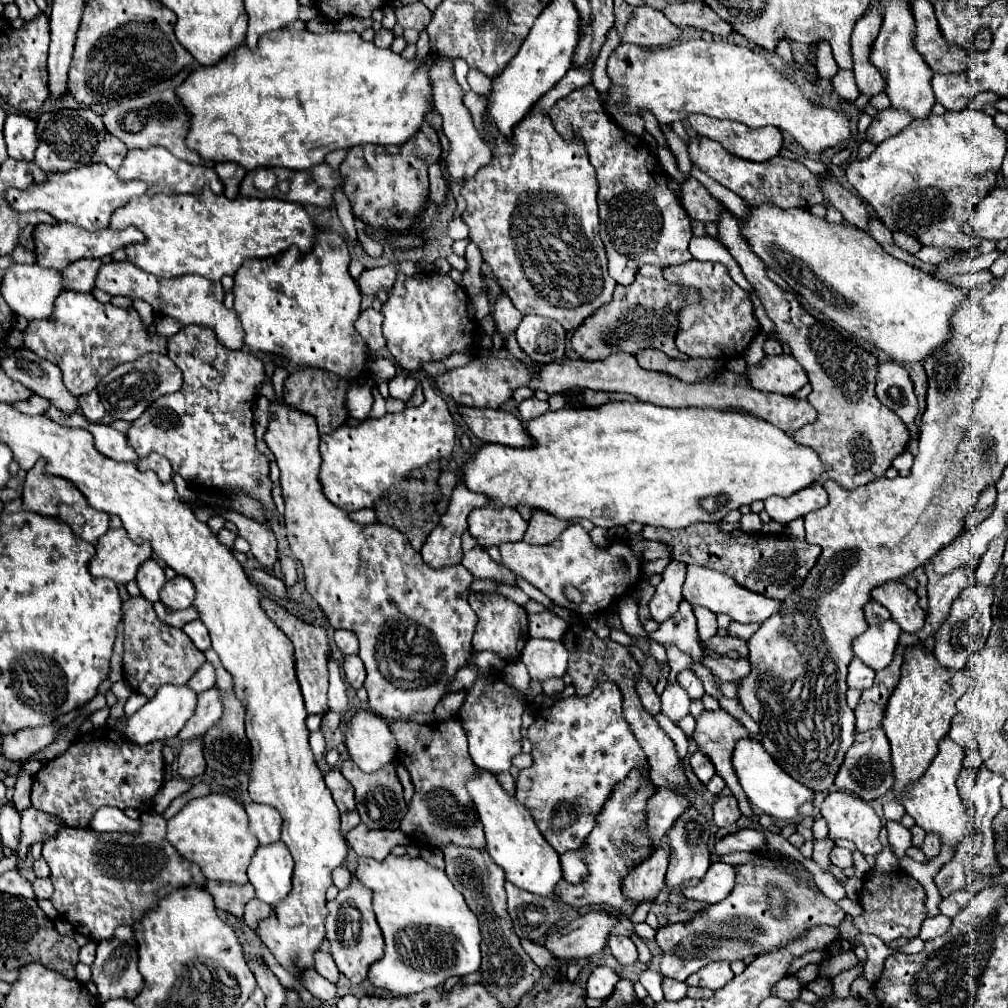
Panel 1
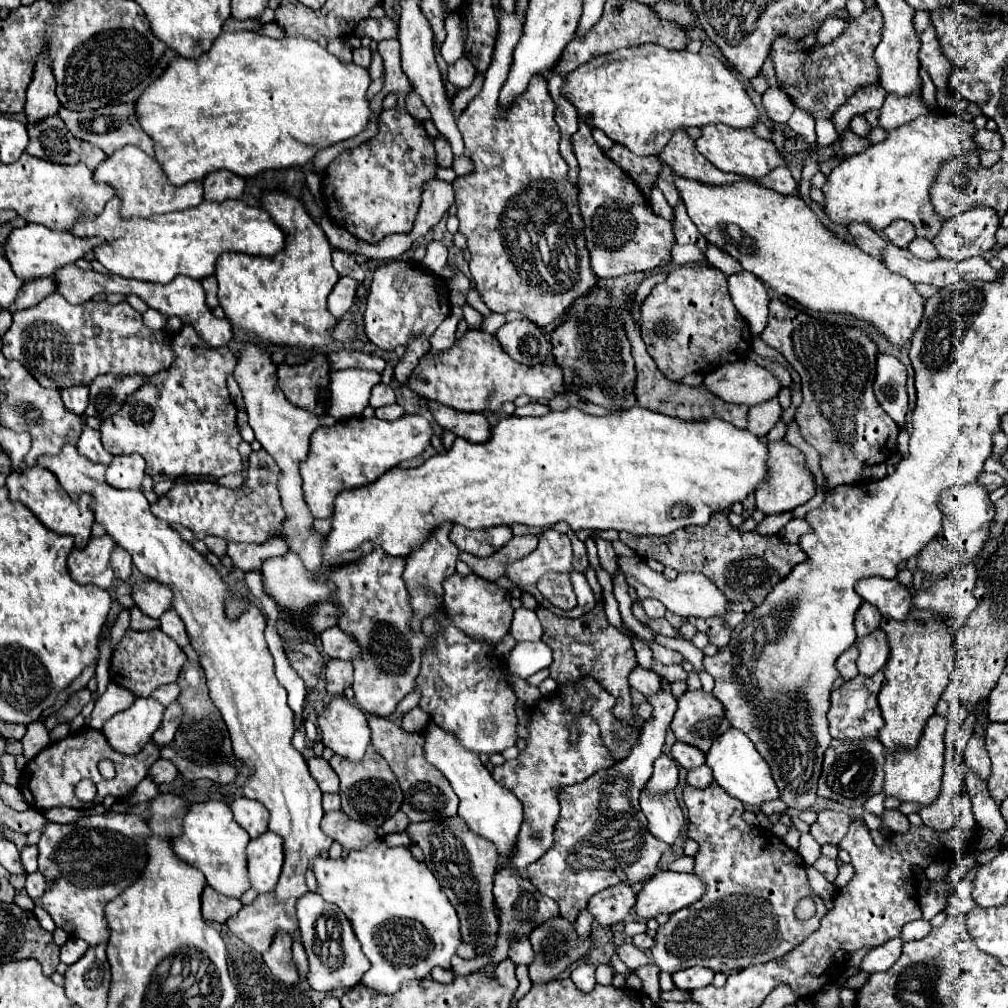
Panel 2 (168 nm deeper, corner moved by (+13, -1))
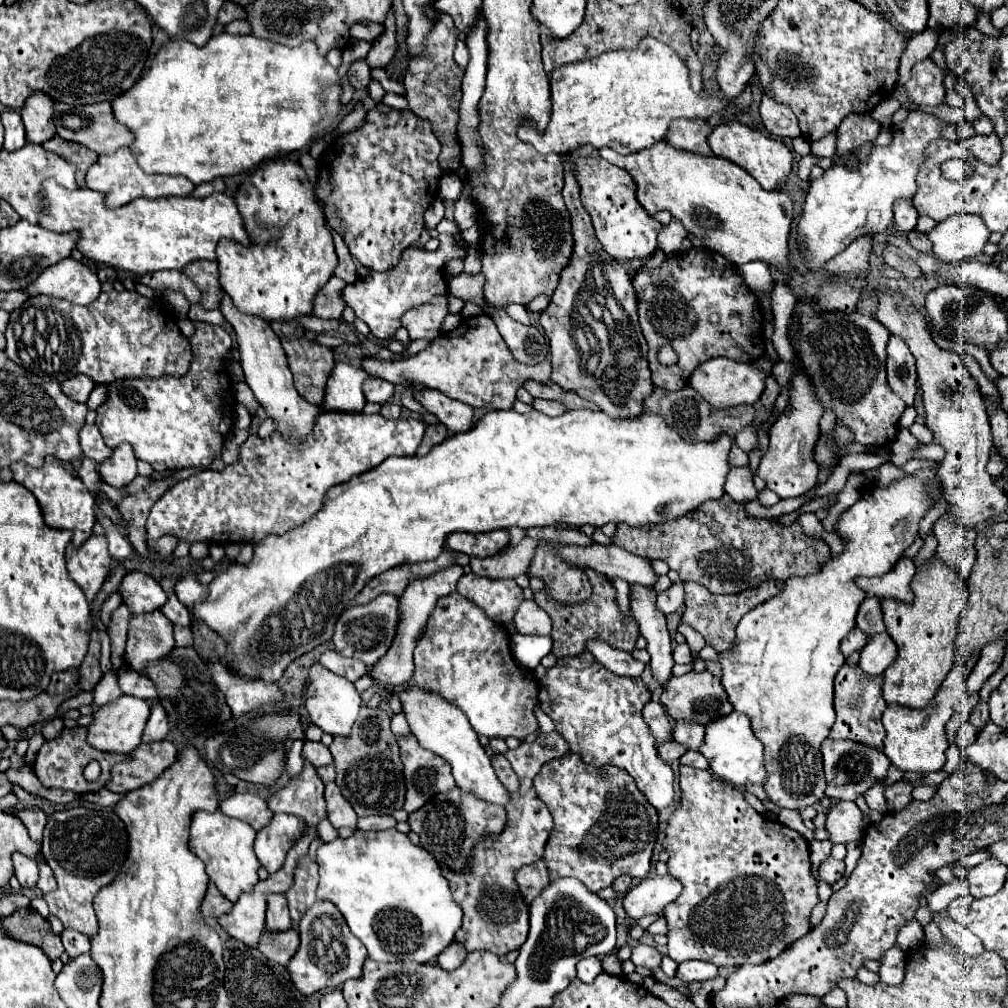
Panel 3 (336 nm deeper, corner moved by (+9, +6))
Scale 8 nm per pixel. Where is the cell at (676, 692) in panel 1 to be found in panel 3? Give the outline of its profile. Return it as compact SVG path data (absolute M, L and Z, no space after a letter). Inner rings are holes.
M591 641L587 645L587 651L593 653L593 657L605 667L611 669L617 675L625 675L625 677L641 677L645 671L645 663L633 659L629 653L619 651L603 641Z

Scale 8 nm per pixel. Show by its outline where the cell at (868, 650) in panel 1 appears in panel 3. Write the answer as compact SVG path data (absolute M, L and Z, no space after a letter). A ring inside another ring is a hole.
M883 631L869 637L869 643L861 649L859 667L867 675L881 675L897 657L895 641Z

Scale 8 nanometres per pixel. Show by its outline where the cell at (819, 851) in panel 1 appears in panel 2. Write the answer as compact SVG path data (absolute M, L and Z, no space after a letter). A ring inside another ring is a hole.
M823 810L819 812L817 822L811 826L811 836L819 842L819 845L825 844L837 845L841 838L847 834L847 826L851 824L851 816L835 810Z

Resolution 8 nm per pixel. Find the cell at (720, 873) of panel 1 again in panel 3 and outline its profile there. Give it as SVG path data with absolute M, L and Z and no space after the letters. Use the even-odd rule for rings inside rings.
M655 875L643 879L637 887L627 891L623 899L625 913L633 919L641 919L649 913L663 913L665 905L673 903L683 891L683 885L673 875Z

